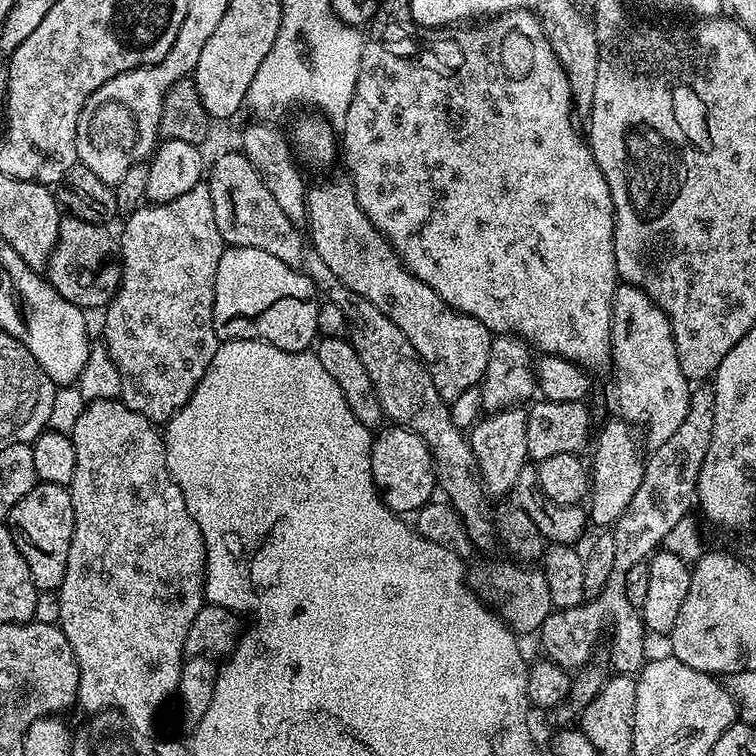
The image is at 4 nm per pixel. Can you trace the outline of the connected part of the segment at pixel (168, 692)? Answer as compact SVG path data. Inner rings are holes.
M93 399L83 410L82 418L74 424L71 438L74 442L74 454L76 465L74 466L74 478L70 485L72 505L74 506L74 534L72 545L68 551L66 562L66 574L60 583L60 619L58 626L66 634L70 646L74 650L74 658L80 667L80 695L79 707L85 708L85 713L95 714L115 710L128 721L132 727L140 732L147 733L148 728L156 720L160 707L171 701L176 695L180 668L186 659L184 655L184 643L186 642L186 630L190 630L190 622L194 622L194 614L204 607L204 539L198 530L198 522L190 514L186 506L186 498L182 490L172 479L166 454L164 453L164 438L158 431L157 425L147 420L142 414L130 410L124 405L123 400Z

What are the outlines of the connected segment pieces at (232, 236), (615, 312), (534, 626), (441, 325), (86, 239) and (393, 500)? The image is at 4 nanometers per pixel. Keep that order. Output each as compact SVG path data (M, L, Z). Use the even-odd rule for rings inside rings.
M230 150L222 154L207 169L206 183L210 190L210 202L214 202L214 222L222 234L225 245L233 248L257 248L282 258L292 268L300 268L306 255L306 240L300 237L301 229L274 202L266 182L244 157L243 151ZM305 244L305 248L304 248Z
M624 282L617 287L616 299L612 306L612 359L611 367L616 367L616 400L620 403L619 415L633 426L645 424L648 427L649 449L662 446L676 432L681 431L689 406L690 381L682 374L678 362L678 350L670 318L649 298L643 288L632 282Z
M516 562L508 564L480 564L471 569L470 583L477 596L491 606L496 615L517 634L523 632L539 633L546 618L554 611L550 602L550 586L547 585L543 571L532 566L521 566Z
M324 180L321 184L308 188L306 226L312 230L311 247L351 292L357 292L362 298L378 306L378 310L382 310L382 314L386 314L390 322L394 322L394 326L398 326L398 330L402 330L402 334L410 338L410 346L414 346L421 362L428 368L434 386L438 386L438 394L442 394L442 398L449 402L457 400L463 392L477 387L484 379L493 333L488 331L485 324L478 322L478 318L466 316L450 307L437 292L426 286L426 282L422 282L409 268L404 267L388 237L370 222L368 215L356 203L356 191L351 183L344 180Z
M65 215L58 226L58 242L48 259L46 279L66 302L85 310L103 310L120 288L122 261L117 237L112 237L103 223L71 215Z
M399 426L385 427L379 435L372 441L372 477L384 505L397 514L421 511L433 499L438 488L436 468L432 465L432 455L426 442L422 442L418 434Z

